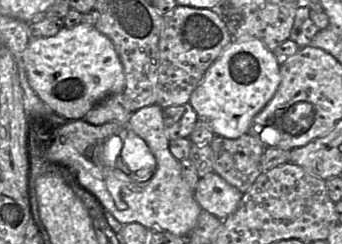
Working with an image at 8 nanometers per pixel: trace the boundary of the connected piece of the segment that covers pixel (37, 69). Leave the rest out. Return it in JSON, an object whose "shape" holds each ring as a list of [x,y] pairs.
{"shape":[[[82,22],[72,28],[62,27],[54,36],[31,38],[24,50],[23,61],[35,93],[49,108],[68,120],[84,118],[99,100],[122,93],[125,88],[123,65],[113,42],[95,26]]]}

